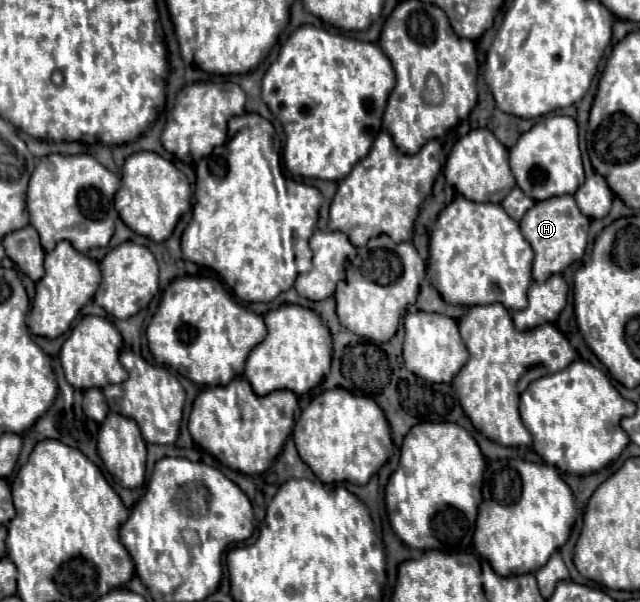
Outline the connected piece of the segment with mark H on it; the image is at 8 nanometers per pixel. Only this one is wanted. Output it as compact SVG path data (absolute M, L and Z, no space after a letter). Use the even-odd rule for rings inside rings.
M558 195L546 201L538 201L520 221L522 235L534 249L534 265L532 265L532 279L536 283L546 281L550 275L562 273L568 265L582 259L588 243L588 227L590 219L578 209L572 195Z

